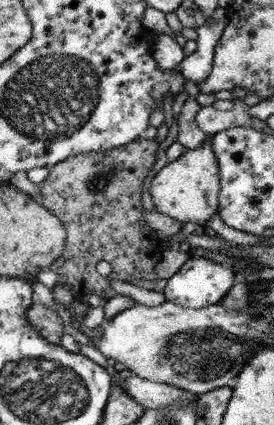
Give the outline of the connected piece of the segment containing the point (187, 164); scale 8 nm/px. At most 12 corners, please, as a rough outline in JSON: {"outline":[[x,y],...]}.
{"outline":[[207,137],[151,181],[155,209],[206,229],[219,213]]}

